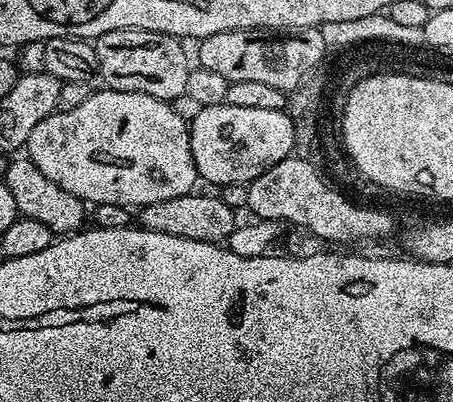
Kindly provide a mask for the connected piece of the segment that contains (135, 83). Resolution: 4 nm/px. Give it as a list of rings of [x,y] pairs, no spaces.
[[[117,29],[94,40],[97,75],[104,79],[113,91],[145,93],[149,97],[172,101],[185,94],[185,85],[193,63],[187,60],[187,51],[174,35],[142,31],[141,29]]]

